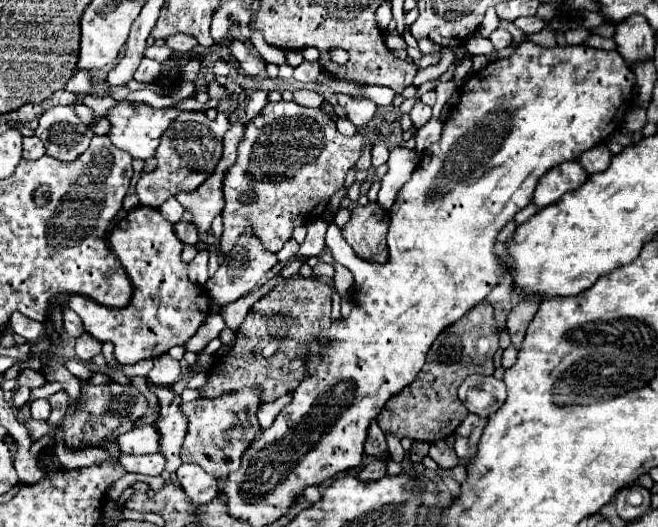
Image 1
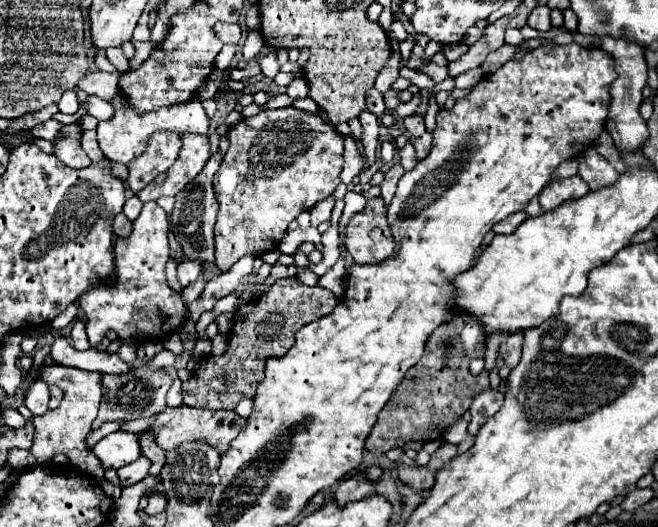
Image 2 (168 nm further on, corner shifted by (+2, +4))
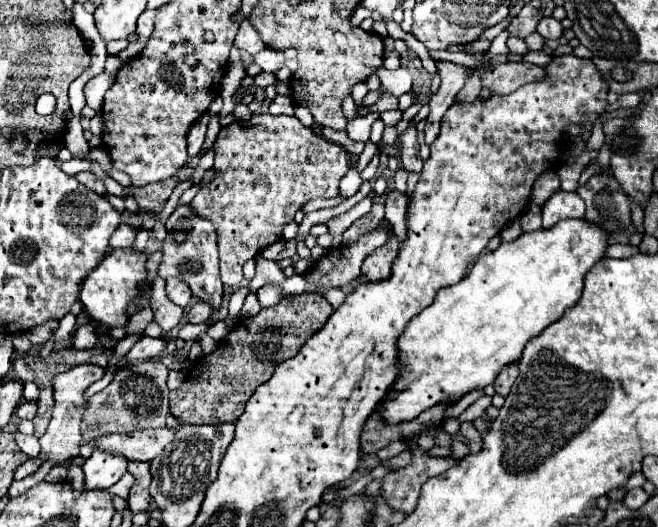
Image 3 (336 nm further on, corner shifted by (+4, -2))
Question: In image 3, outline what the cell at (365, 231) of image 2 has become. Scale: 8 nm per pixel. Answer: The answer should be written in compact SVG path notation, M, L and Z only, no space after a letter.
M387 219L381 221L381 225L385 225L387 229L387 243L379 249L375 249L371 255L365 257L363 265L361 265L361 273L369 279L369 281L381 281L387 279L391 273L391 263L397 257L399 251L399 239L391 229L391 223Z

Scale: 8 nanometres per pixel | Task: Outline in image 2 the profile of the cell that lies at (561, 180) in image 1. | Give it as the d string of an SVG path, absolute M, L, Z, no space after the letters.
M579 175L567 177L567 179L555 179L539 193L539 203L543 211L551 211L563 205L565 201L579 199L587 193L589 193L589 187L585 185L585 181L581 181Z

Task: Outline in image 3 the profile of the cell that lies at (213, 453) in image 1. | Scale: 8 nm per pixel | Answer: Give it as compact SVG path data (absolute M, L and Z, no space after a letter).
M159 427L159 429L137 429L127 435L105 435L97 441L97 449L115 451L125 455L129 461L153 461L163 449L175 439L175 429Z

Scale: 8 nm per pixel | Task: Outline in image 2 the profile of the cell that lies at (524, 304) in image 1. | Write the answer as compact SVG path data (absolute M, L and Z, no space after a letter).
M511 333L499 347L499 353L503 355L505 363L513 369L521 359L521 345L523 345L523 333Z

